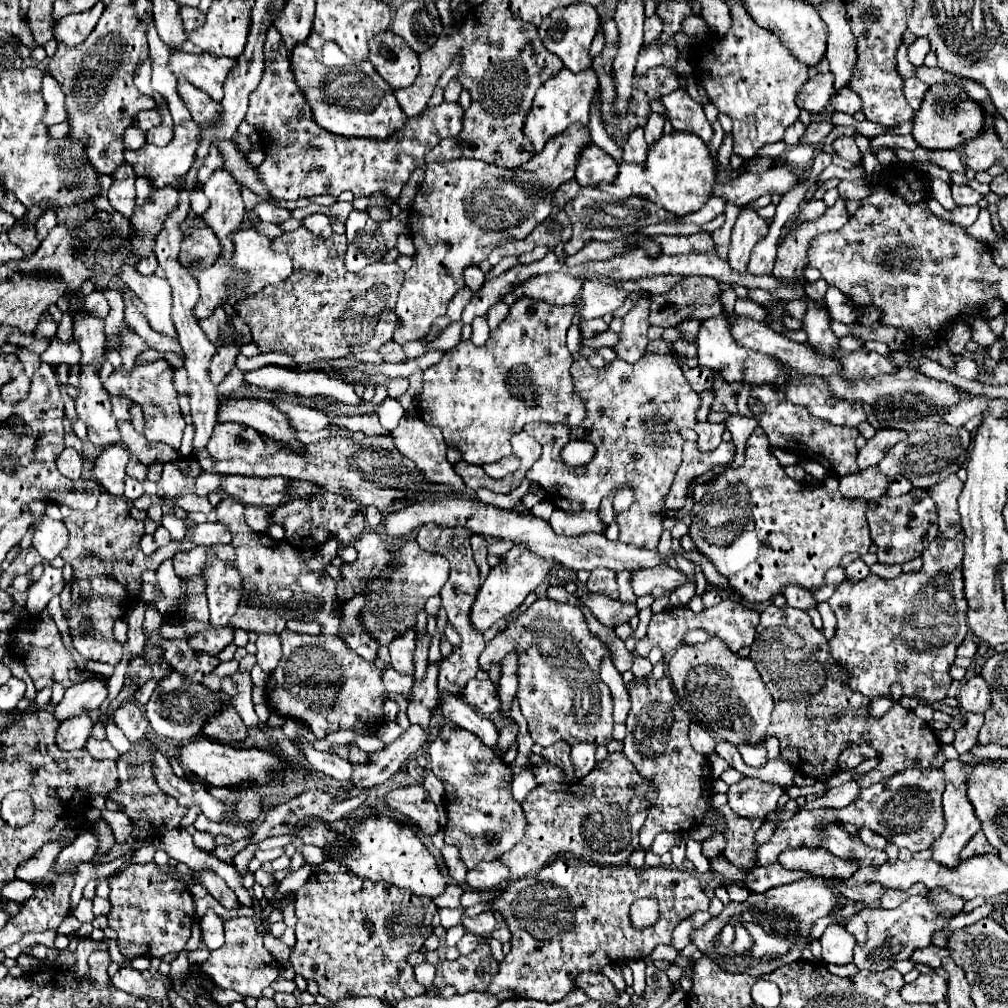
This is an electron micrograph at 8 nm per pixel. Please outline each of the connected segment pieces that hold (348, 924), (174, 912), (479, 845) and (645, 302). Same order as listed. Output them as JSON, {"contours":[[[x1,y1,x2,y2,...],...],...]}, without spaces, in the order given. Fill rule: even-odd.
{"contours":[[[312,874,296,892,298,924,296,946,290,956,292,968,308,980,307,989,313,996,320,992,332,1004,348,996,376,996,382,1002,396,1006,404,996,422,996,426,992,426,988,418,984,408,956,424,948,426,938,432,934,434,914,436,904,430,898,420,898,408,890,398,890,396,886,384,882,364,880,354,874]],[[150,862,144,865,132,864,127,870,108,878,108,883,112,902,108,920,110,928,118,934,116,942,122,954,130,958,162,958,164,954,180,952,186,946,196,908,188,888,182,882,174,880,166,872,161,872,154,862]],[[442,728,428,752,430,770,444,780,446,788,444,808,448,812,448,828,444,838,446,844,460,848,460,858,466,868,474,868,484,860,498,860,504,852,512,850,526,832,526,818,520,802,516,802,510,792,510,768,504,766,490,748,482,746,476,734,462,728],[502,822,508,822,510,828,502,828]],[[642,298,624,318,622,332,618,336,618,342,614,346,614,352,618,358,626,362,636,362,642,358,642,350,646,350,648,344,648,314,650,314,650,298]]]}

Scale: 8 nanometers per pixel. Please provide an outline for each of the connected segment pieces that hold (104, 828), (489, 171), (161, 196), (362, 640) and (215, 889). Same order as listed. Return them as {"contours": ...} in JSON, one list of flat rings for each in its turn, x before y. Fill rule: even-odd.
{"contours":[[[100,820,100,822,92,824,92,826,94,826,94,832,98,834,98,840,100,840,98,854,106,854,106,852,116,844,116,840,114,840,114,836,112,836,112,832,110,832,110,826,108,826,104,820]],[[588,128,574,130,574,134,562,134,558,138,552,138,542,154,536,156,536,160,526,162,520,168,526,168,526,174,518,170,506,170,498,168,494,164,486,164,482,160,466,160,458,158,454,162,434,162,426,166,426,178,416,192,416,198,412,202,412,220,410,220,410,234,416,246,414,264,406,272,404,286,398,294,396,304,396,320,398,328,394,330,394,342,406,344,410,340,420,340,428,334,432,322,438,316,446,314,448,302,454,298,458,290,464,288,464,268,472,264,480,264,488,258,488,254,494,250,494,246,508,242,508,240,524,240,542,220,546,220,554,208,554,192,570,182,574,178,574,162,578,158,578,150,590,142]],[[164,186,154,190,144,206,136,208,130,222,138,236,144,236,144,232,160,232,168,214,178,206,180,192,174,186]],[[352,598,352,602,346,604,344,610,344,618,342,618,342,626,340,626,340,640,350,646,352,652,356,652,360,658,372,662,376,658,376,650,378,644,372,642,370,634,366,634,366,630,362,630,362,626,358,624,358,608,362,608,362,598]],[[206,870,206,872,196,872,196,876,202,880,202,886,206,886,208,892,210,892,224,908,232,910,232,908,238,908,238,906,240,906,236,894,226,886,226,882,224,882,220,876,216,876,216,874,210,872,210,870]]]}

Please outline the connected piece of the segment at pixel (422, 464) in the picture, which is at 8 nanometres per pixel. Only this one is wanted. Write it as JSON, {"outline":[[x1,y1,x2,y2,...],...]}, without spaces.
{"outline":[[408,412,402,416,400,426,396,426,392,430,392,438,396,444,396,450,400,450,400,454,404,454,408,460,414,460,416,466,420,468,420,472,426,476,426,480,430,482,438,482,438,484,448,484,452,492,462,494,466,492,466,486,462,482,462,478,454,472,452,464,446,460,446,442,442,438,442,432,434,426,428,426,426,422,422,422,420,418,412,418]]}

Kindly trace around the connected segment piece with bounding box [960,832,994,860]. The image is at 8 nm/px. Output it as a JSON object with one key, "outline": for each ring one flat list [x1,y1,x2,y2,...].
{"outline":[[978,832,978,834,974,834,974,838,964,846,960,858,966,860,966,858,972,858,972,856,978,856,978,854,990,854,990,852,994,852,994,848,986,842,986,836,984,836,982,832]]}

